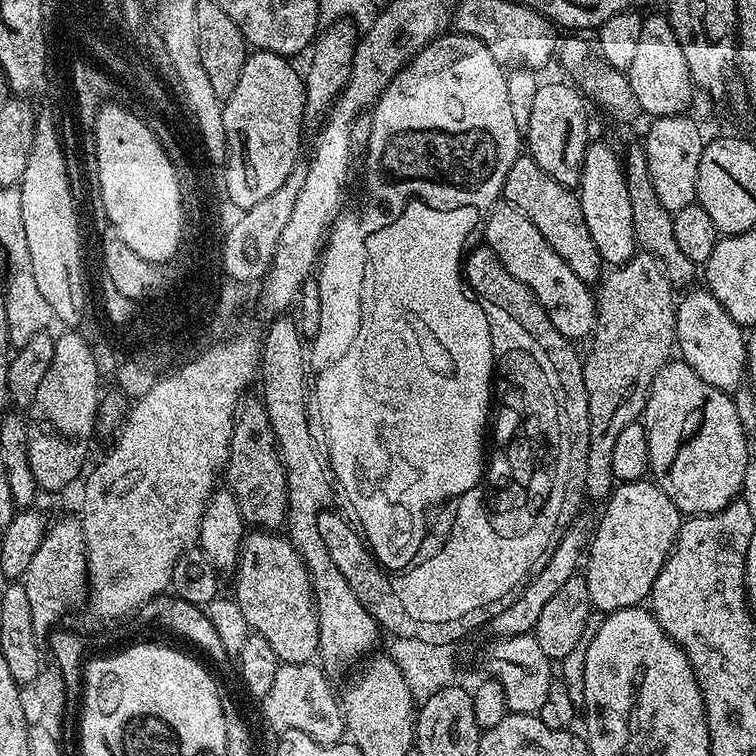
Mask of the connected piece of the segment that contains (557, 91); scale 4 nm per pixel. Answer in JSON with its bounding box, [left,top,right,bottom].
[526,84,590,189]

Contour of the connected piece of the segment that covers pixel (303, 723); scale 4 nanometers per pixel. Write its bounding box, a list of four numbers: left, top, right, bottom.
[262,663,345,744]

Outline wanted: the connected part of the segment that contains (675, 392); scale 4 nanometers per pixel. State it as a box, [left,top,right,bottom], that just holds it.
[642,358,748,516]

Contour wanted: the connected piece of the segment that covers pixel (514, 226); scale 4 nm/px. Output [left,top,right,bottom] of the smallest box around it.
[483,202,596,342]

